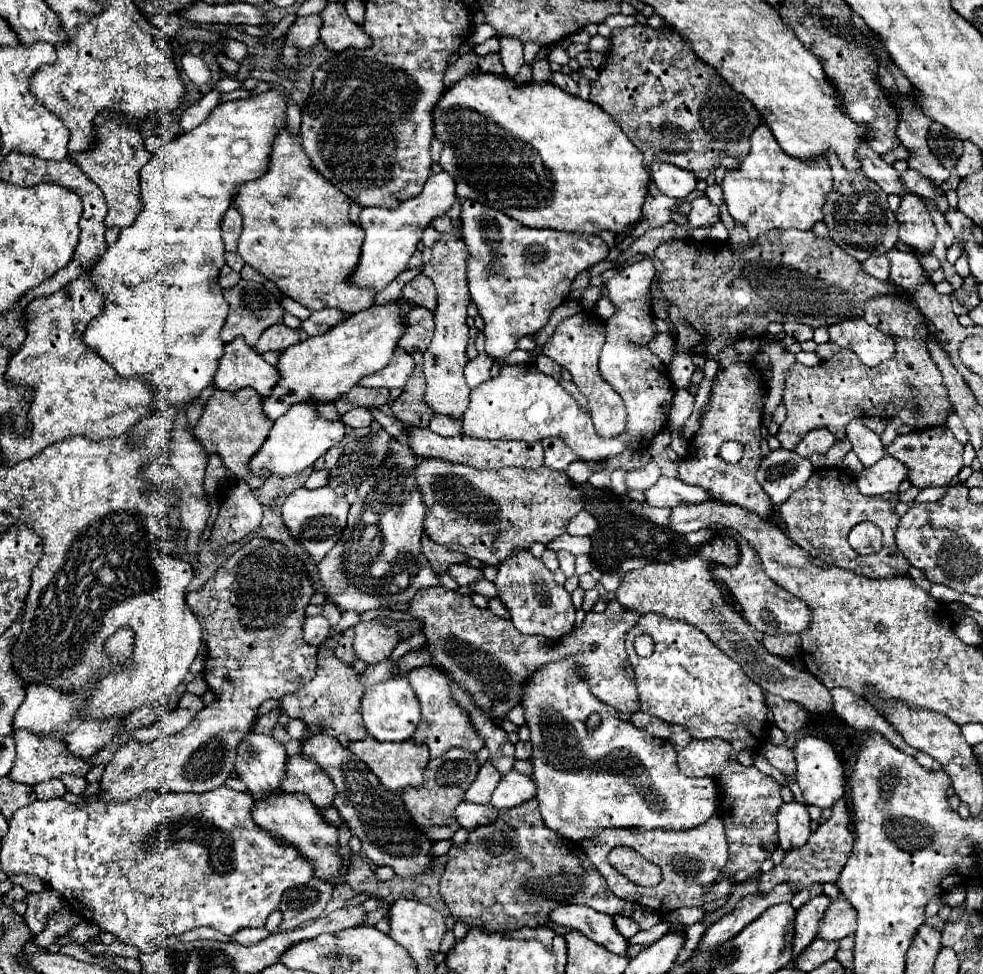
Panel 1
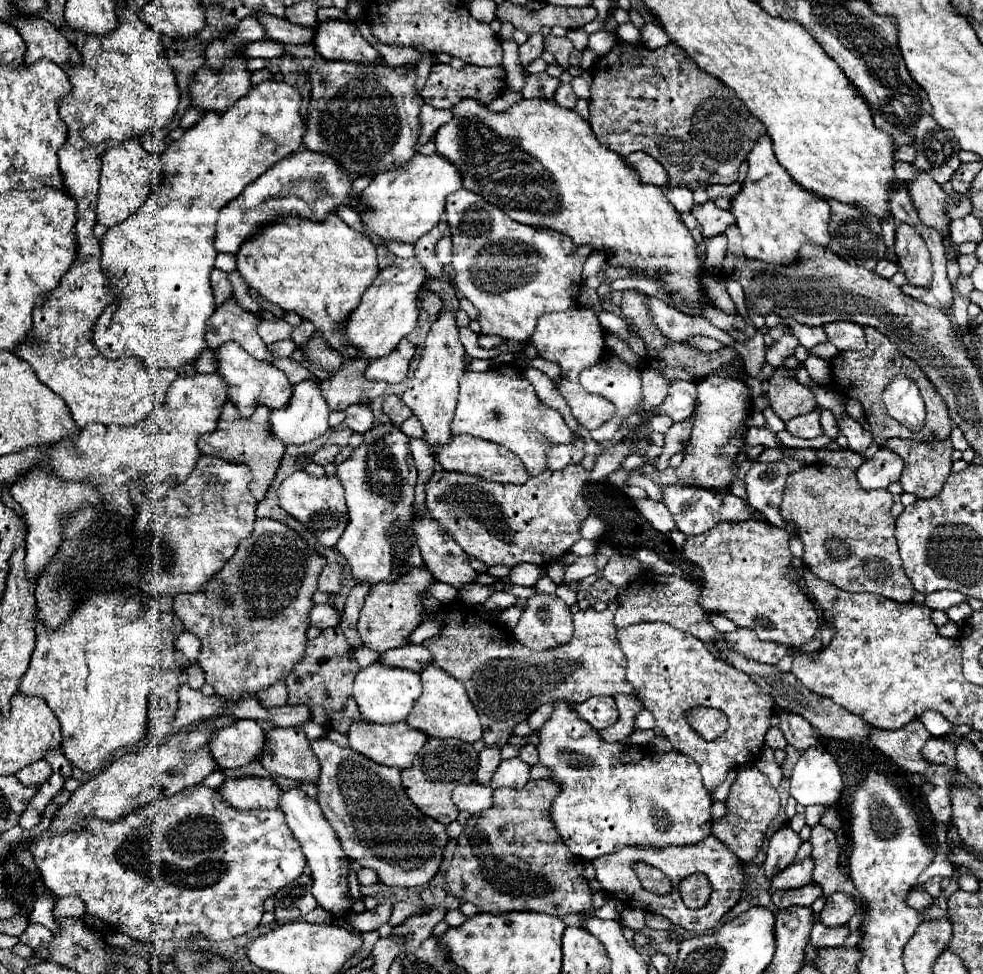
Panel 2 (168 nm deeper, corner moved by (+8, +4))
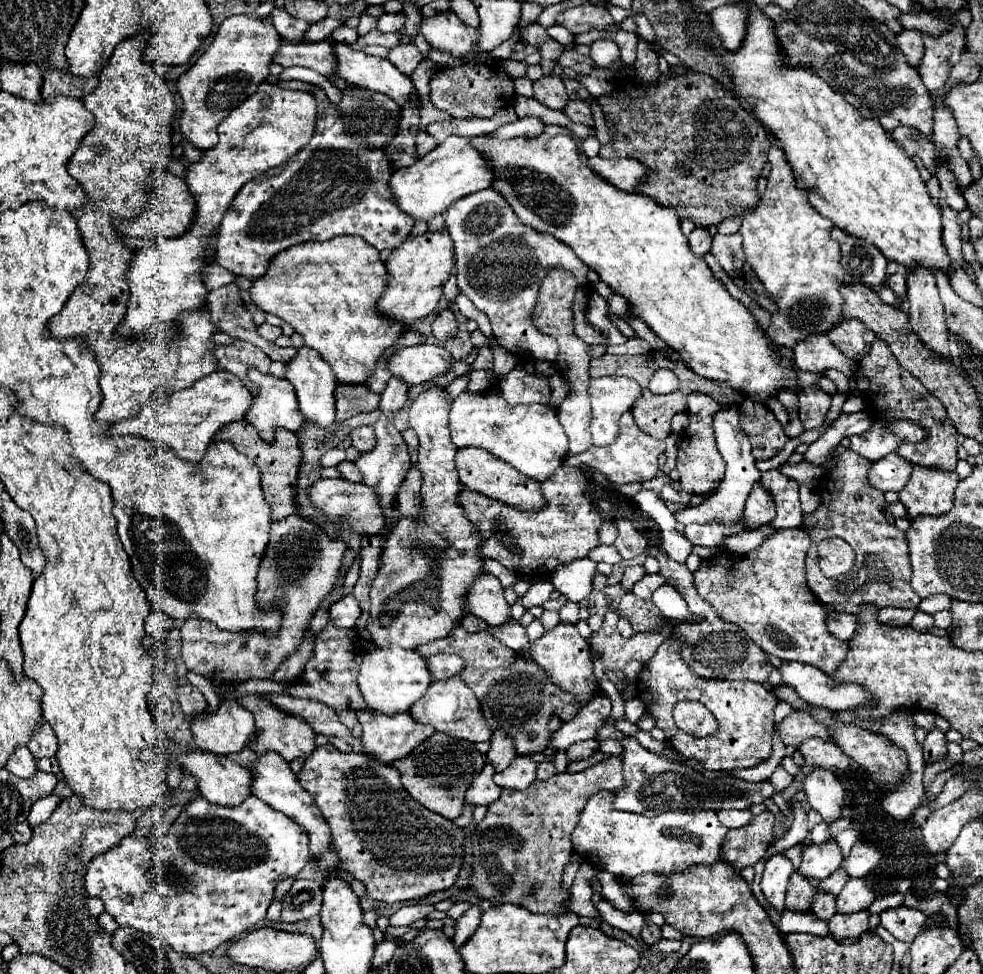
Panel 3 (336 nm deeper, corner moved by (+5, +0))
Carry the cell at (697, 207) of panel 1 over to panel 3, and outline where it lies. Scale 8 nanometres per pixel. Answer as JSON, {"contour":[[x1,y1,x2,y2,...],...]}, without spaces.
{"contour":[[738,232,732,236,716,234,712,240,712,254,730,278,742,276,742,266,746,258,742,250,742,236]]}

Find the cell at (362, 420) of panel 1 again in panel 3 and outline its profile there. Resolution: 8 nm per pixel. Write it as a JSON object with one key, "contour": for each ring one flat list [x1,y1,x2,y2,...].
{"contour":[[362,426,362,428,356,428,352,434,350,434,350,440,352,440,352,446,364,454,368,450,372,450,376,446,376,436,374,436,374,428,372,426]]}

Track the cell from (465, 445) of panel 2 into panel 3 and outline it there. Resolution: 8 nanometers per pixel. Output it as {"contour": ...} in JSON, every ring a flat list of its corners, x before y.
{"contour":[[478,448,458,450,458,454,456,454,456,470,458,470,460,482,466,488,476,490,476,492,480,492,480,494,484,494,484,496,488,496,492,500,514,506,516,510,536,512,546,504,544,496,540,494,540,484,538,482,534,482,532,478,522,476,508,462,502,462,502,460,494,458,494,454,486,454,486,450,478,450]]}

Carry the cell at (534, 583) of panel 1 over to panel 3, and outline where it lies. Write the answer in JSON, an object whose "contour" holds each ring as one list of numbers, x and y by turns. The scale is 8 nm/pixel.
{"contour":[[558,624,554,630,548,630,538,642,530,644,532,660,548,674,550,682,560,686,564,692,570,692,578,698,578,704,588,704,600,690,594,678,594,664,590,644,580,636,574,624]]}

